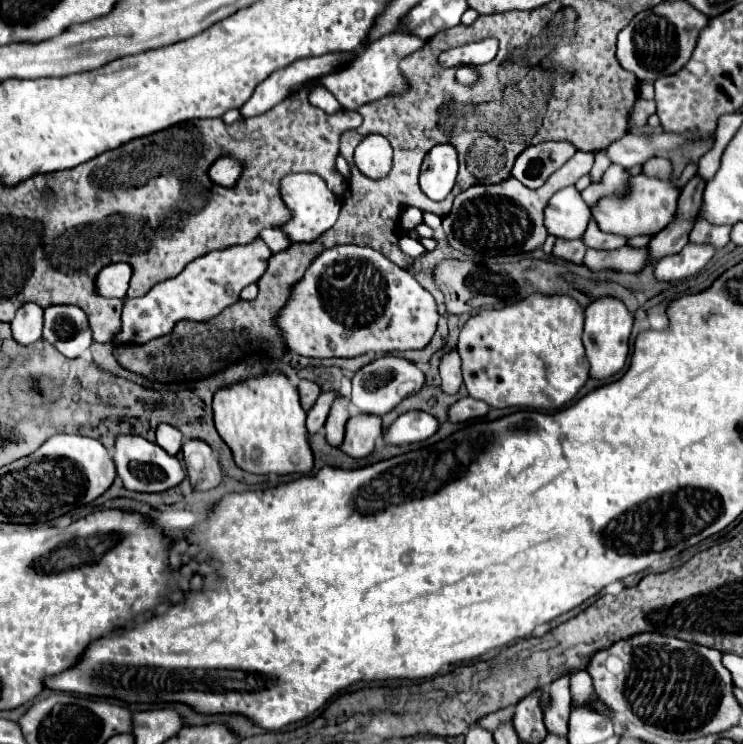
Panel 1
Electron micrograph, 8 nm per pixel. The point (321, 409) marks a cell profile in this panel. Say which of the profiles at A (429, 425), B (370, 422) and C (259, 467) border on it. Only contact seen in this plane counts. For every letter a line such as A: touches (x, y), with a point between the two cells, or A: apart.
A: apart
B: apart
C: touches (305, 425)

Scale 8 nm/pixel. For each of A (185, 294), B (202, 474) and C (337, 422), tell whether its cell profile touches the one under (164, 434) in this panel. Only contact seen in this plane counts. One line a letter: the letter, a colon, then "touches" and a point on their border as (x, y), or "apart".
A: apart
B: touches (180, 447)
C: apart

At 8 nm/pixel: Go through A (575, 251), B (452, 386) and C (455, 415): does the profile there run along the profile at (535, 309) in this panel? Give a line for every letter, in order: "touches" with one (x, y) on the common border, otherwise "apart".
A: apart
B: touches (460, 365)
C: touches (480, 400)

